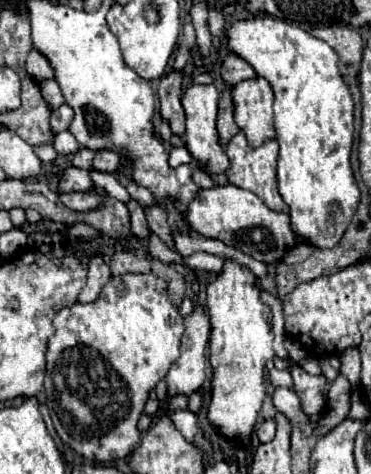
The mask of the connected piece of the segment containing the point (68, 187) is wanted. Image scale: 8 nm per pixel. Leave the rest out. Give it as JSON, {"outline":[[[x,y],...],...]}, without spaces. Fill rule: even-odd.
{"outline":[[[67,167],[59,179],[59,193],[73,193],[73,191],[91,191],[93,181],[89,173],[77,167]]]}

